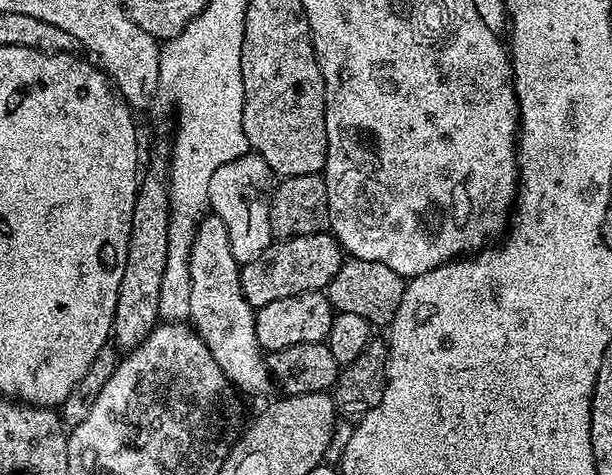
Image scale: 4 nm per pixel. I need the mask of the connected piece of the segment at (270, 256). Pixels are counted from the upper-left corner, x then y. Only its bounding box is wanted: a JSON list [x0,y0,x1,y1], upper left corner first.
[240,232,344,308]

